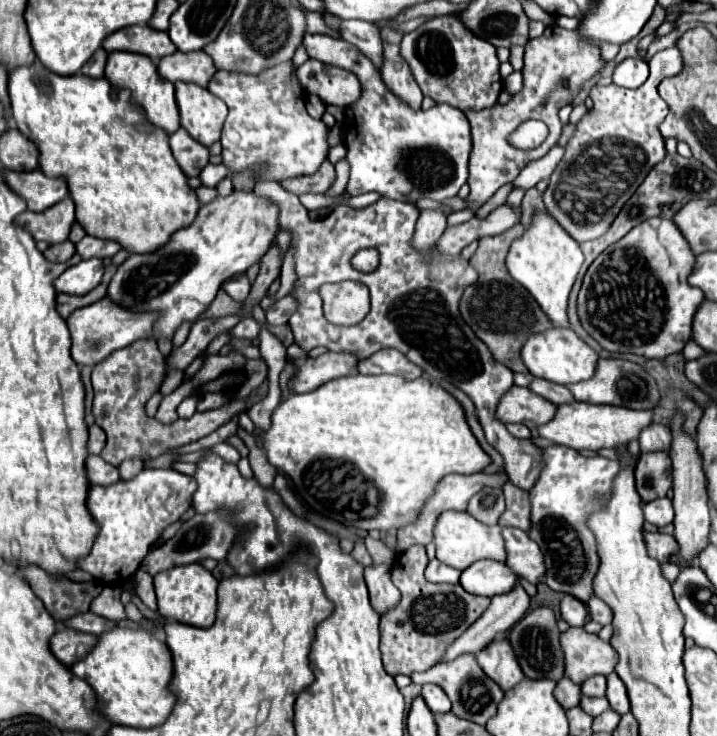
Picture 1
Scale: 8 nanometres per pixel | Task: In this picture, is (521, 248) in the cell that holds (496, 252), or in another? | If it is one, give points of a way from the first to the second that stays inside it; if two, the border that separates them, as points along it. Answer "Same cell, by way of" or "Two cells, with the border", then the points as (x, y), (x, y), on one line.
Two cells, with the border (525, 227), (524, 233), (512, 242), (505, 263), (510, 276), (524, 286), (536, 301)

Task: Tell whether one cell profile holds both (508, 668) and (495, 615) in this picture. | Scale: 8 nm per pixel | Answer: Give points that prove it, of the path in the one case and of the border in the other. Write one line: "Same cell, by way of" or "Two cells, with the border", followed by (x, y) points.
Two cells, with the border (476, 655), (478, 655), (488, 644), (490, 644), (490, 642), (493, 642), (497, 638), (503, 638), (506, 636)

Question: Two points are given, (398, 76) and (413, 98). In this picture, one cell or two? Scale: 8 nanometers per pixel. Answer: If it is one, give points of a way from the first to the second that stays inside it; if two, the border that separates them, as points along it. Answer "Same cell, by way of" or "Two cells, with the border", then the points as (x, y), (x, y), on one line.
Same cell, by way of (396, 87)

